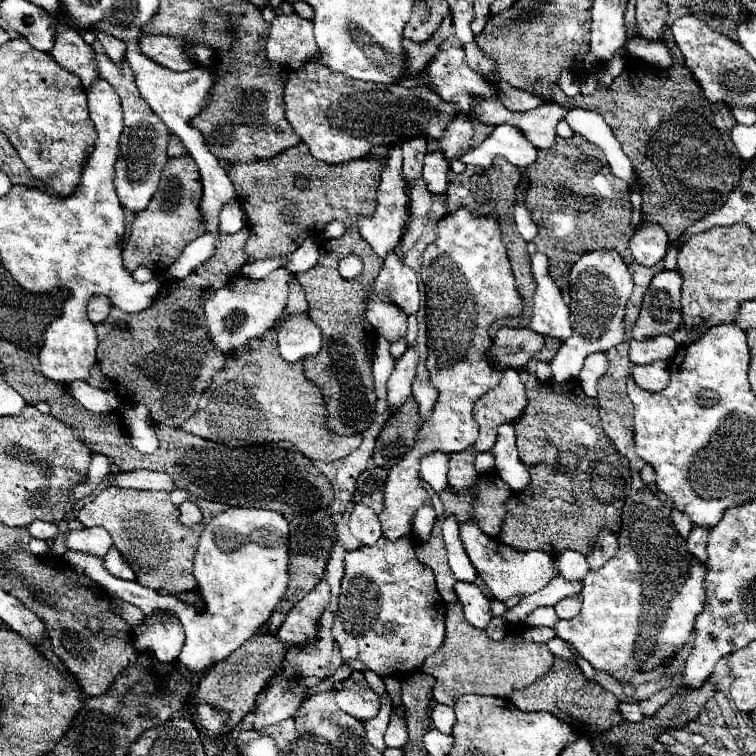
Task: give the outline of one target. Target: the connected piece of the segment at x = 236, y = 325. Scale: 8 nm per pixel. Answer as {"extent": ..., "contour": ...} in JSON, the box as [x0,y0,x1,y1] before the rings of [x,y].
{"extent":[204,267,294,353],"contour":[[[280,267],[272,271],[266,279],[252,281],[252,279],[232,279],[222,289],[214,293],[204,303],[204,315],[208,319],[208,331],[212,341],[224,351],[230,353],[246,341],[254,337],[262,337],[266,331],[274,329],[276,323],[284,317],[286,301],[288,301],[288,281],[294,277],[292,271]]]}

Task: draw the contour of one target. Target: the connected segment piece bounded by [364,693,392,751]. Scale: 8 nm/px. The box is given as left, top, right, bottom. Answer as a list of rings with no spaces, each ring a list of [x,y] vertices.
[[[384,693],[382,695],[382,705],[380,705],[380,713],[366,721],[364,727],[366,727],[366,735],[368,735],[368,741],[378,749],[378,751],[386,751],[386,743],[384,743],[384,731],[388,727],[388,719],[390,719],[390,713],[392,713],[392,703],[390,703],[390,697]]]

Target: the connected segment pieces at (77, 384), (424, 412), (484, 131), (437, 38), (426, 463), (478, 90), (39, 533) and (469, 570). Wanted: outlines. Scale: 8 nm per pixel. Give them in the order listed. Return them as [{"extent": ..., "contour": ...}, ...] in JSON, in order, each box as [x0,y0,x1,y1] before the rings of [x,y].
[{"extent":[72,381,118,413],"contour":[[[74,381],[72,385],[72,393],[74,397],[82,403],[82,407],[86,407],[88,411],[98,411],[98,413],[106,413],[118,407],[118,397],[114,391],[104,391],[104,389],[94,389],[90,387],[86,381]]]},{"extent":[412,377,438,419],"contour":[[[416,377],[414,387],[412,387],[412,395],[416,397],[416,401],[420,405],[420,417],[428,419],[430,411],[434,411],[434,403],[438,399],[438,389],[430,381],[420,381]]]},{"extent":[468,113,494,147],"contour":[[[468,113],[468,117],[472,119],[472,123],[474,123],[474,139],[472,139],[472,145],[470,147],[478,147],[480,143],[482,143],[482,139],[486,139],[490,133],[492,133],[492,129],[494,127],[486,127],[486,125],[482,125],[482,123],[478,123],[478,121],[474,121],[474,117]]]},{"extent":[404,17,450,75],"contour":[[[446,17],[442,21],[442,25],[438,27],[438,31],[432,35],[430,41],[426,43],[414,43],[410,39],[404,39],[404,47],[406,47],[406,55],[408,55],[408,73],[410,75],[418,75],[426,69],[426,65],[430,63],[430,59],[436,55],[438,45],[442,43],[442,39],[450,33],[450,17]]]},{"extent":[420,453,448,493],"contour":[[[430,453],[422,459],[420,463],[420,473],[422,479],[426,483],[430,483],[430,487],[436,493],[442,493],[446,489],[446,473],[448,473],[448,455],[446,453]]]},{"extent":[426,47,496,113],"contour":[[[460,47],[440,51],[428,65],[426,73],[430,75],[434,91],[444,101],[458,103],[464,113],[470,109],[474,97],[488,99],[496,95],[494,85],[466,65],[464,51]]]},{"extent":[28,521,58,539],"contour":[[[46,521],[30,523],[28,531],[30,531],[32,537],[38,537],[38,539],[56,539],[58,537],[58,525],[46,523]]]},{"extent":[442,515,476,581],"contour":[[[448,515],[442,523],[442,531],[444,531],[444,543],[446,543],[446,549],[448,549],[448,563],[450,563],[450,569],[454,571],[456,579],[458,581],[474,581],[476,579],[476,569],[474,565],[470,563],[466,551],[464,551],[464,545],[460,541],[460,535],[458,535],[458,521],[454,515]]]}]

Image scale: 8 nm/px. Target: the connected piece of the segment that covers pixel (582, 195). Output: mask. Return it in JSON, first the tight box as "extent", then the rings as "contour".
{"extent":[526,133,636,289],"contour":[[[574,133],[570,139],[558,137],[550,149],[538,151],[538,159],[526,169],[526,177],[528,177],[526,207],[530,211],[532,221],[540,229],[538,235],[534,237],[534,245],[538,247],[538,251],[548,255],[550,275],[560,289],[568,289],[570,269],[586,251],[616,249],[626,263],[632,263],[628,241],[636,229],[630,225],[630,219],[632,219],[630,185],[612,175],[608,161],[604,161],[604,155],[596,153],[596,145],[592,145],[578,133]]]}

